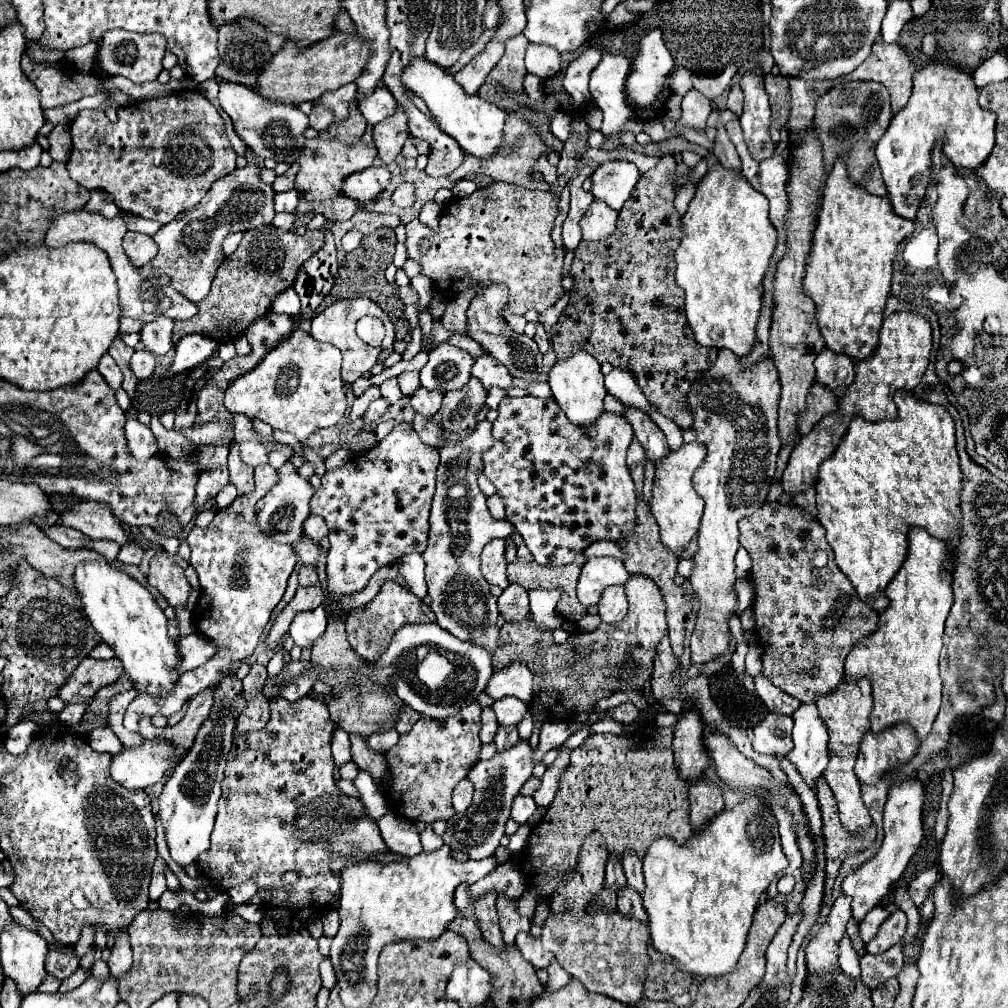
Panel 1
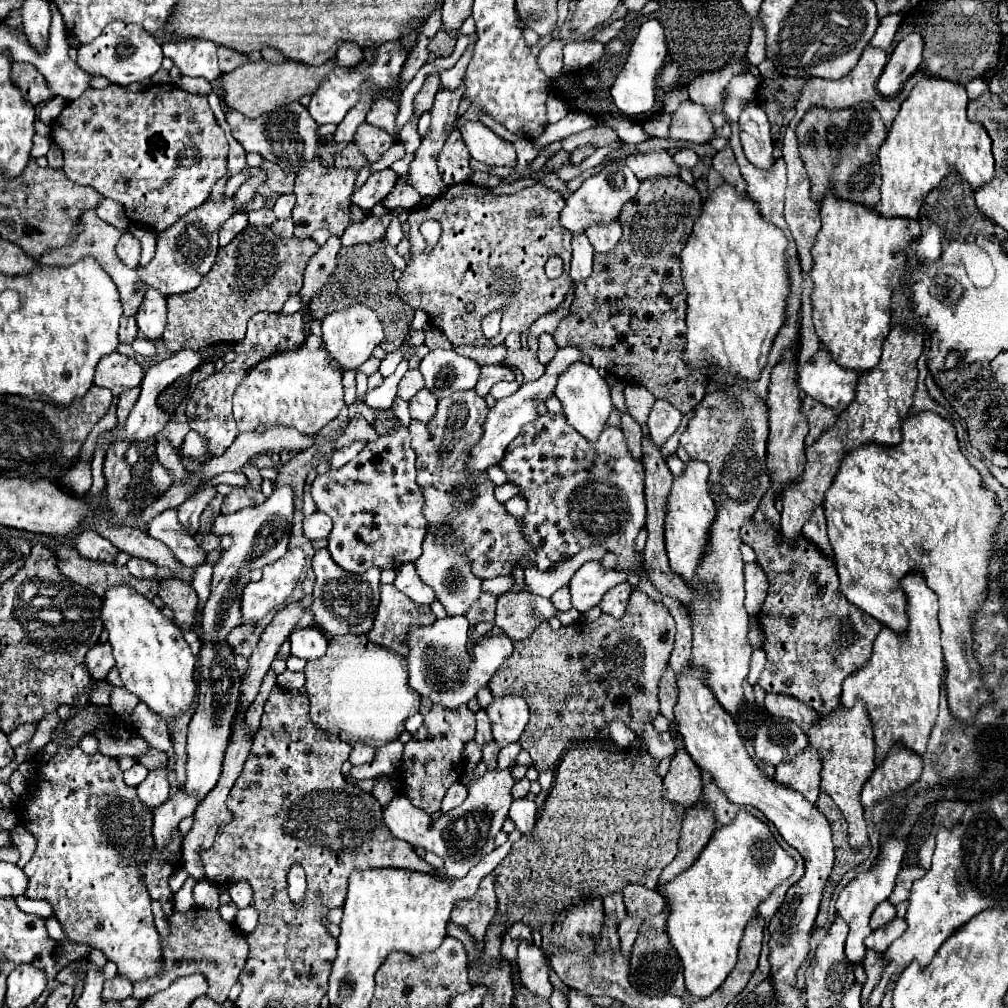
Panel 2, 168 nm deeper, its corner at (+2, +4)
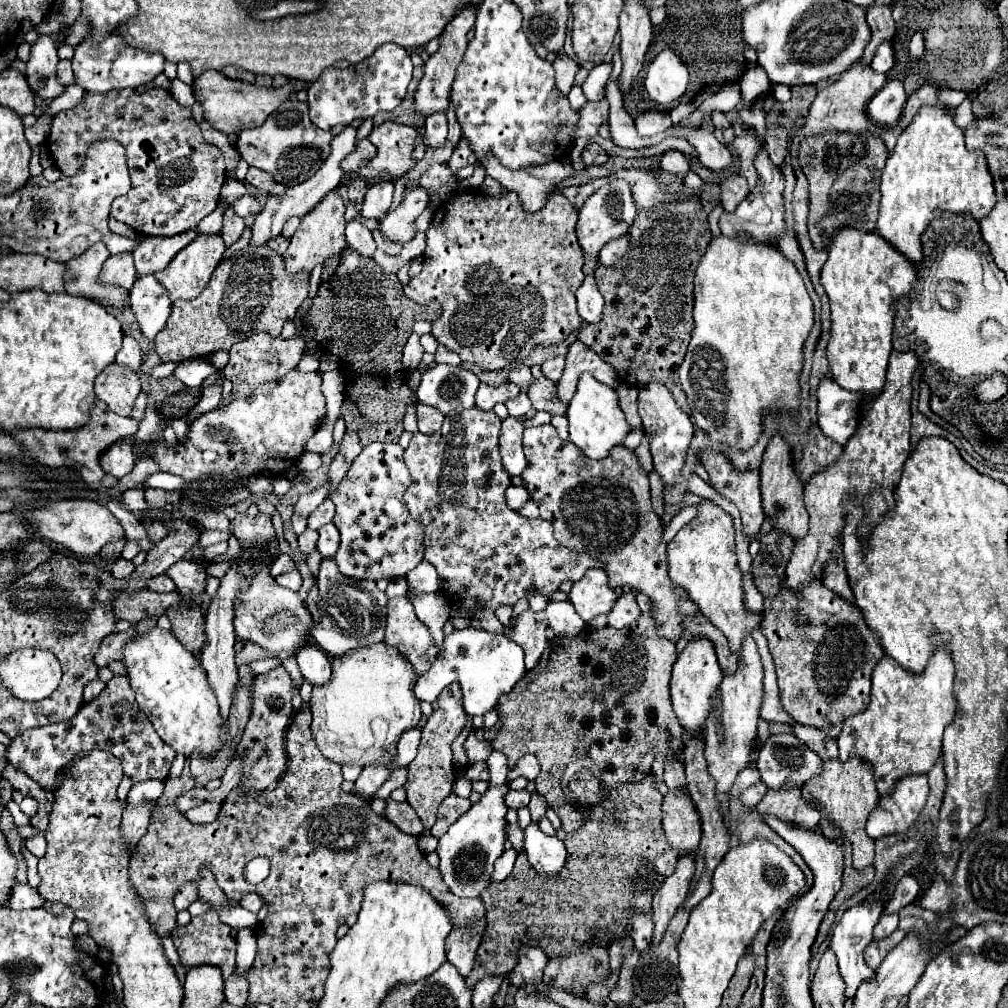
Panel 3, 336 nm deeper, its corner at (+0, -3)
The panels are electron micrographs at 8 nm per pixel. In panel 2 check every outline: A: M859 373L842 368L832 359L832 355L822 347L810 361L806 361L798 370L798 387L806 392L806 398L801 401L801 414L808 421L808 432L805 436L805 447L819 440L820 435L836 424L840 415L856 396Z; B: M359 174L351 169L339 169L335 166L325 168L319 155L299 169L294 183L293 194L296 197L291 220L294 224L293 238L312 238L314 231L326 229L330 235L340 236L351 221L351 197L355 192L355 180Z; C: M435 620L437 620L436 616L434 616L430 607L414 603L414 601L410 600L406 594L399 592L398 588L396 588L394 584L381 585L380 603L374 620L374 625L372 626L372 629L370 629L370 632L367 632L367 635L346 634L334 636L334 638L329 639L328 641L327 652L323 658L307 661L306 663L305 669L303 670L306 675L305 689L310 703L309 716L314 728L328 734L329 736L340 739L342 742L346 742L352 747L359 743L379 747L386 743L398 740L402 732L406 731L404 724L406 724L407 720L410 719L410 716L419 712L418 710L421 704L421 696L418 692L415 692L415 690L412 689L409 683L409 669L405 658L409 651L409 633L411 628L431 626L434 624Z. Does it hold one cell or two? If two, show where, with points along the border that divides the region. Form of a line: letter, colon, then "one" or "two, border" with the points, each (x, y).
A: two, border (807, 396), (810, 395), (829, 407), (836, 415)
B: one
C: two, border (367, 635), (371, 641), (378, 645), (382, 645), (404, 656)

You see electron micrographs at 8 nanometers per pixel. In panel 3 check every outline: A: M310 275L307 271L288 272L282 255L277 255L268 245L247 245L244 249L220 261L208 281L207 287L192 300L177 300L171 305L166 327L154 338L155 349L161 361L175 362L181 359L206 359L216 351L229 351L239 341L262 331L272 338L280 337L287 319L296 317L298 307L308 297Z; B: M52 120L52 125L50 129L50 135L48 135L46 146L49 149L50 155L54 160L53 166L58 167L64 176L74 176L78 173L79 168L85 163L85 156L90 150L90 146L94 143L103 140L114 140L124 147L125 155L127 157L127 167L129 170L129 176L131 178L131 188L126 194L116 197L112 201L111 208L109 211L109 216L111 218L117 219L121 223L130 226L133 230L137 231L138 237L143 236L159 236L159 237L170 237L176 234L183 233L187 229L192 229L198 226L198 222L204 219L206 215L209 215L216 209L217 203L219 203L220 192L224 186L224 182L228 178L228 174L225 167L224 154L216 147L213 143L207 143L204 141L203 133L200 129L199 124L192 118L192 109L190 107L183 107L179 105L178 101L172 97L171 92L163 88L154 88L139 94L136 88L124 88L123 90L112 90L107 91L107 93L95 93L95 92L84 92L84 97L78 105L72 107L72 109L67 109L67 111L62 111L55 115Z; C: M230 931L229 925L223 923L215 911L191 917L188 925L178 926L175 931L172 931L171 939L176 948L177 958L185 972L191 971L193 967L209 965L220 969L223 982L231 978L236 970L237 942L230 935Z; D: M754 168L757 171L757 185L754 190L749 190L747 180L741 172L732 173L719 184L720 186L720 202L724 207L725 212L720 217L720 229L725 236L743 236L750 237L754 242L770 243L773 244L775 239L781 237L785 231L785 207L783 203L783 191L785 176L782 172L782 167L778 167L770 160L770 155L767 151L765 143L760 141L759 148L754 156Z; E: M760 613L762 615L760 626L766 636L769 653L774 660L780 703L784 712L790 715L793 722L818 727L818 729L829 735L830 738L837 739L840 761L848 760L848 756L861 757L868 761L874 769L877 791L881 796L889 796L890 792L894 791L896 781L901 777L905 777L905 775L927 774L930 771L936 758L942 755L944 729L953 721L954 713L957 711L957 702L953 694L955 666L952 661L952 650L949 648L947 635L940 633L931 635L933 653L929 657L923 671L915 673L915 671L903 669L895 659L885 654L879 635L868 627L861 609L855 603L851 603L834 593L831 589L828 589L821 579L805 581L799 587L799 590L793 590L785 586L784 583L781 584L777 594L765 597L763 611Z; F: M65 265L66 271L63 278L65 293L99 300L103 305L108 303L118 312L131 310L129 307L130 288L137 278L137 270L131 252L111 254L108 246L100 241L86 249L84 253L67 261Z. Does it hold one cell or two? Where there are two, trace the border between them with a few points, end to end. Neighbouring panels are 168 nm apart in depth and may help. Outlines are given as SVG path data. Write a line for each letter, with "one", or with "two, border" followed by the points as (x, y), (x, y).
A: one
B: one
C: one
D: two, border (751, 190), (732, 212), (725, 212)
E: two, border (885, 654), (871, 672), (867, 705), (849, 715), (841, 723), (837, 738)
F: two, border (110, 253), (99, 270), (98, 279), (101, 282), (116, 284), (129, 290)

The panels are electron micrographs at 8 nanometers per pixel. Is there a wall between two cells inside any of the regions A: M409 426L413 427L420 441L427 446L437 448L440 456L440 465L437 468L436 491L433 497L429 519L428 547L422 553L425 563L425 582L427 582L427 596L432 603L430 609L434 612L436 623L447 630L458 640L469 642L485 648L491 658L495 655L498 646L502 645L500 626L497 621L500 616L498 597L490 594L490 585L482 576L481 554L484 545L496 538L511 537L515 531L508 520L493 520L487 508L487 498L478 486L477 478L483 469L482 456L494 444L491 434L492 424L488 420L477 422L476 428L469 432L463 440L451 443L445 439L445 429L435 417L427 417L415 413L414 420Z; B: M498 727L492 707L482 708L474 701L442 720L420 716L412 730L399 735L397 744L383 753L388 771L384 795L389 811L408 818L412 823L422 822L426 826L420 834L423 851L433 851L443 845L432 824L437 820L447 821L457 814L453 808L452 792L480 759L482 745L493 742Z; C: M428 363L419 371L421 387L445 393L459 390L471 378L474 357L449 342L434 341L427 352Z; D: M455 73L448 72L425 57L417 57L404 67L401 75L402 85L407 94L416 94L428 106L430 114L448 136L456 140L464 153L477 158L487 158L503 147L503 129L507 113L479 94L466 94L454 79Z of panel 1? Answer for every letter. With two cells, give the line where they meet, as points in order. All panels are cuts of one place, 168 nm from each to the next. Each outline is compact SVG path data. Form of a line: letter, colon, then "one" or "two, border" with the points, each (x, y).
A: one
B: two, border (482, 708), (478, 734), (483, 744)
C: one
D: one

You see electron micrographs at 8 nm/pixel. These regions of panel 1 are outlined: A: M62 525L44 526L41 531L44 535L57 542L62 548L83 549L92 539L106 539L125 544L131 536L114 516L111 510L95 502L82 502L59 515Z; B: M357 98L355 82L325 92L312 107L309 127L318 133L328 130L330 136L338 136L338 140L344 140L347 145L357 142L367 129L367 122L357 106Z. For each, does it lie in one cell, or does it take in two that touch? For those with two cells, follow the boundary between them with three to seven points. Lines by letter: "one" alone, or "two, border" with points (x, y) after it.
A: two, border (62, 525), (78, 529), (89, 539)
B: two, border (355, 100), (348, 105), (347, 116), (343, 119), (336, 119), (326, 129)

